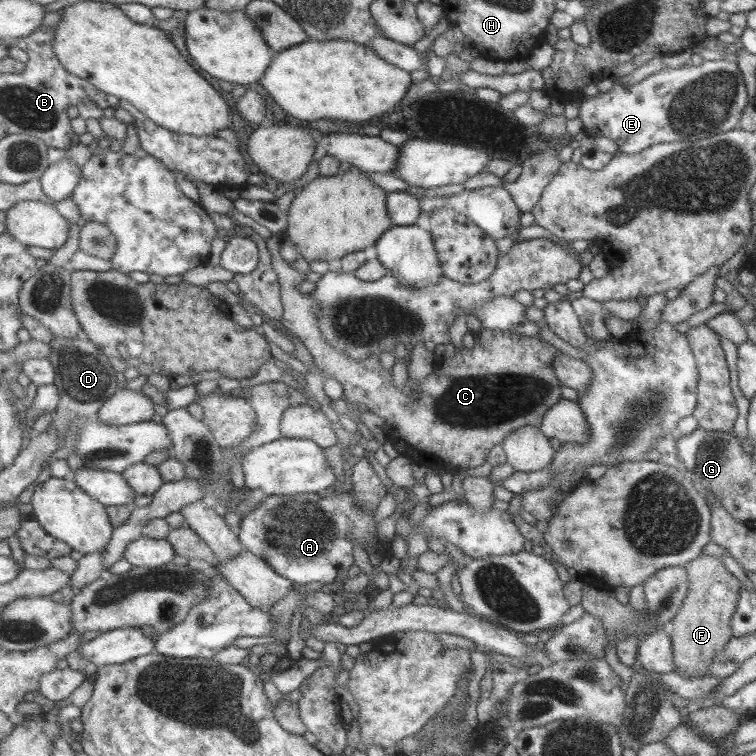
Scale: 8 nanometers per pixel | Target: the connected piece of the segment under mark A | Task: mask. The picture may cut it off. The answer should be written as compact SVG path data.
M365 456L357 458L352 465L353 496L365 506L362 511L345 491L343 494L332 492L329 497L321 498L317 493L264 496L260 505L242 518L241 543L266 560L275 572L302 585L309 582L331 584L347 579L349 568L355 564L353 540L362 548L371 543L382 558L393 557L390 542L377 538L377 523L371 518L377 502L385 496L385 488L369 468Z

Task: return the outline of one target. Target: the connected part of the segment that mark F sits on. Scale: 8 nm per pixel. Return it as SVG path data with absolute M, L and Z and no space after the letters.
M700 555L686 565L688 593L677 614L669 622L672 661L676 672L702 677L710 668L714 654L723 650L732 637L730 618L734 613L741 584L721 563L721 557Z

